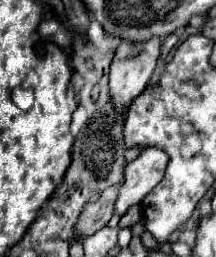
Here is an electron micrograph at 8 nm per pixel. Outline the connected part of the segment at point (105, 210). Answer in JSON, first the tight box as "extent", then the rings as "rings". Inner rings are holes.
{"extent":[73,186,119,238],"rings":[[[111,186],[103,192],[103,196],[99,198],[99,202],[95,204],[87,204],[75,224],[73,234],[77,238],[85,238],[95,234],[97,230],[101,230],[103,226],[107,226],[107,222],[113,216],[113,208],[115,208],[115,198],[117,198],[119,186]]]}

